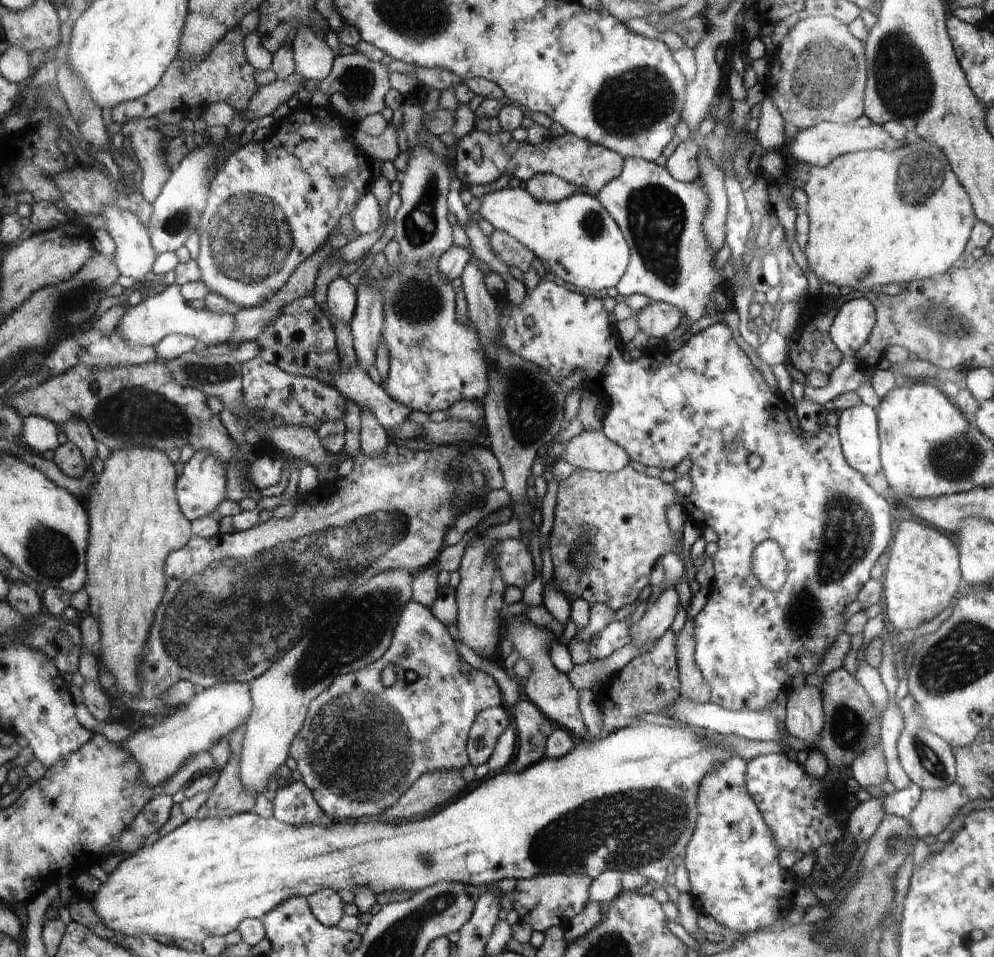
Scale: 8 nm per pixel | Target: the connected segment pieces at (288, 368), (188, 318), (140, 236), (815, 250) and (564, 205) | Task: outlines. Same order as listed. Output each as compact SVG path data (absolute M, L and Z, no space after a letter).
M304 296L281 309L280 315L258 338L260 346L258 357L294 376L318 380L326 386L334 386L334 374L340 370L341 358L338 356L336 329L329 321L321 302L313 296Z
M172 281L165 292L152 298L145 298L139 305L128 308L129 311L124 315L118 329L122 330L122 336L126 336L130 346L158 347L162 340L175 333L194 336L207 347L231 344L237 326L234 314L218 314L214 310L205 309L196 310L186 302L182 288L183 286Z
M118 206L106 208L104 217L108 222L108 231L117 244L114 260L121 274L137 281L138 286L146 282L159 253L153 246L148 227L131 210Z
M912 137L908 144L892 152L849 153L824 167L789 161L788 176L802 182L801 188L808 195L810 234L804 250L808 263L818 278L838 288L848 288L852 295L862 296L886 284L910 285L910 280L926 283L946 274L964 252L976 222L970 198L952 172L945 152L924 138Z
M521 186L494 190L479 199L479 215L492 224L494 231L508 232L530 248L548 264L557 281L575 290L607 291L621 283L628 271L628 258L632 258L629 244L613 216L592 195L574 194L554 204L536 200Z

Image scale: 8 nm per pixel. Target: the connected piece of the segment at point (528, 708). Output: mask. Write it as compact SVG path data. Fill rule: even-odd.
M521 697L511 711L515 720L513 728L518 730L517 750L514 759L504 772L524 772L532 764L545 758L545 745L556 727L548 721L525 697Z

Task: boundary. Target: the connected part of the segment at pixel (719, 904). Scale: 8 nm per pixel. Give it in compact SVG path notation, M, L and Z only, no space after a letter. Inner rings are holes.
M732 752L726 759L720 760L720 766L714 768L712 774L706 774L702 778L697 797L697 829L690 844L686 846L683 857L684 866L690 876L689 894L697 912L712 916L718 924L740 934L770 926L776 920L786 918L795 905L794 893L797 885L794 878L784 880L788 872L782 870L778 862L777 838L770 826L764 822L758 806L752 800L752 794L746 788L748 767L748 760Z

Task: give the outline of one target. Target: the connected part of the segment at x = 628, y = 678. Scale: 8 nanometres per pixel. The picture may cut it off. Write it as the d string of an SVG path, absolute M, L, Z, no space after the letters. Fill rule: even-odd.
M668 628L662 638L655 642L654 648L636 656L632 662L608 676L595 692L595 703L602 716L602 734L612 734L616 730L628 728L637 721L640 713L665 715L672 702L679 695L678 652L676 652L676 634Z

